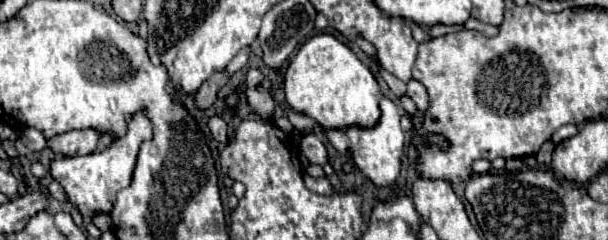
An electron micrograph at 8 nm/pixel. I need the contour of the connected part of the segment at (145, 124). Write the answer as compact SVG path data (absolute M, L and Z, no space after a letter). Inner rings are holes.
M142 111L142 113L132 117L126 135L116 139L108 149L104 149L102 153L90 153L84 157L54 159L50 165L50 175L64 187L70 205L76 207L84 217L110 213L114 199L116 199L116 193L120 189L128 187L132 181L132 171L134 171L138 149L140 149L142 141L146 141L150 137L152 137L152 125Z

